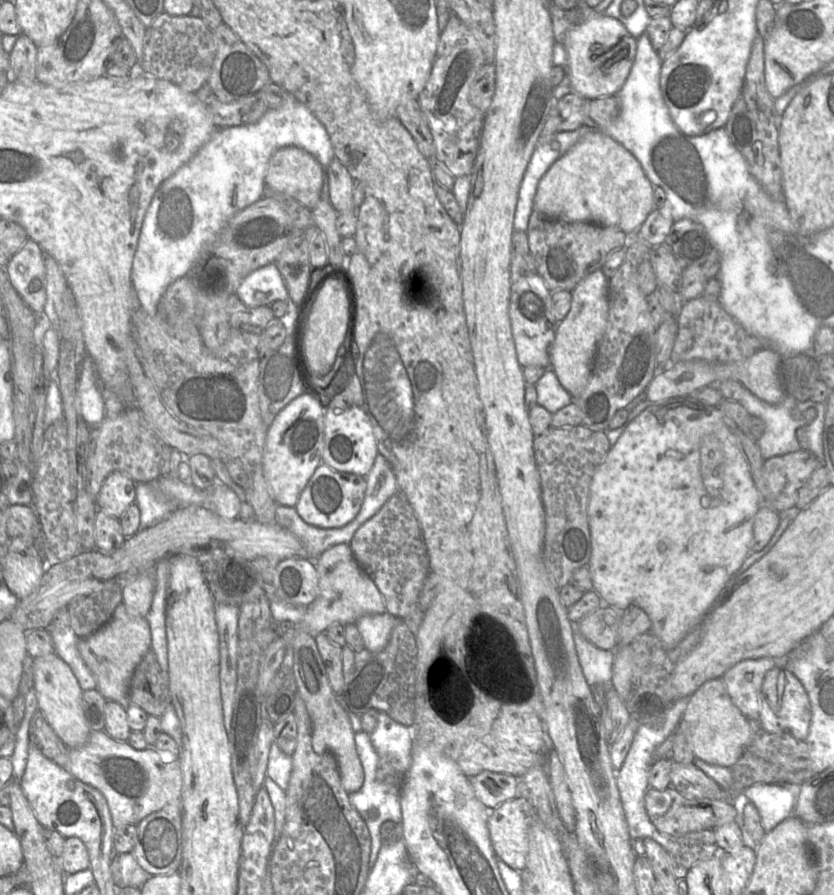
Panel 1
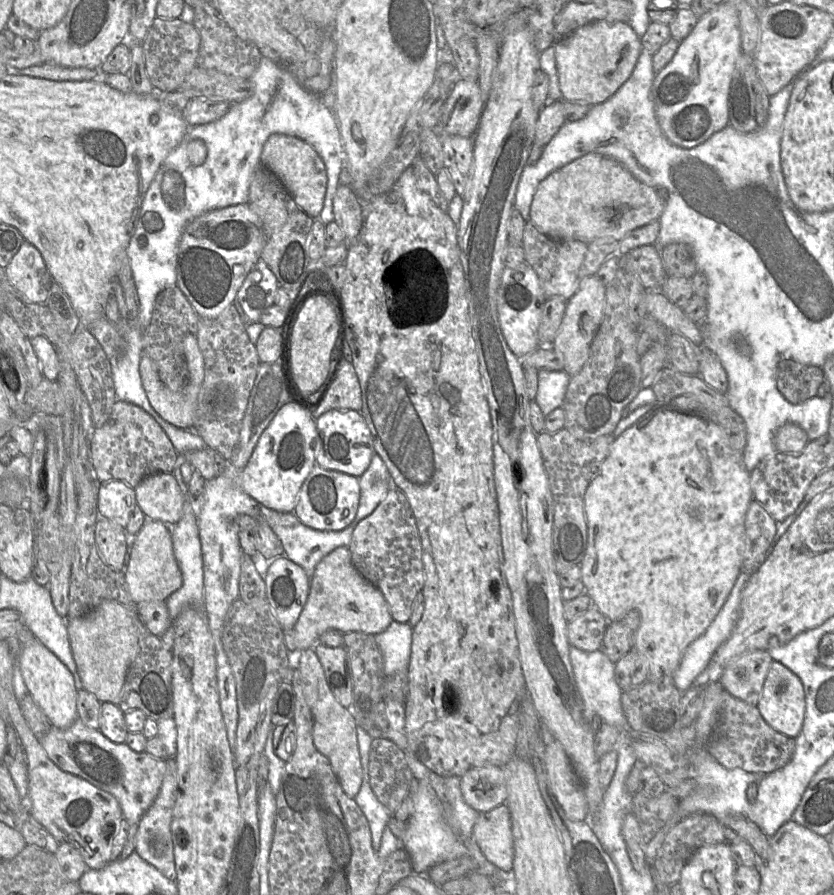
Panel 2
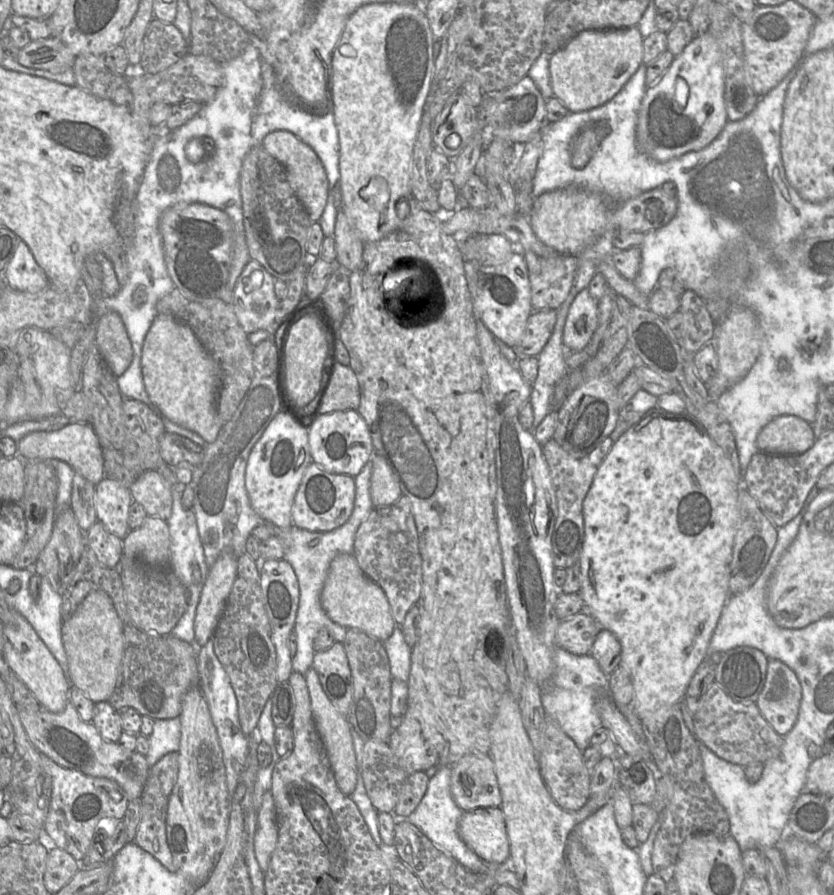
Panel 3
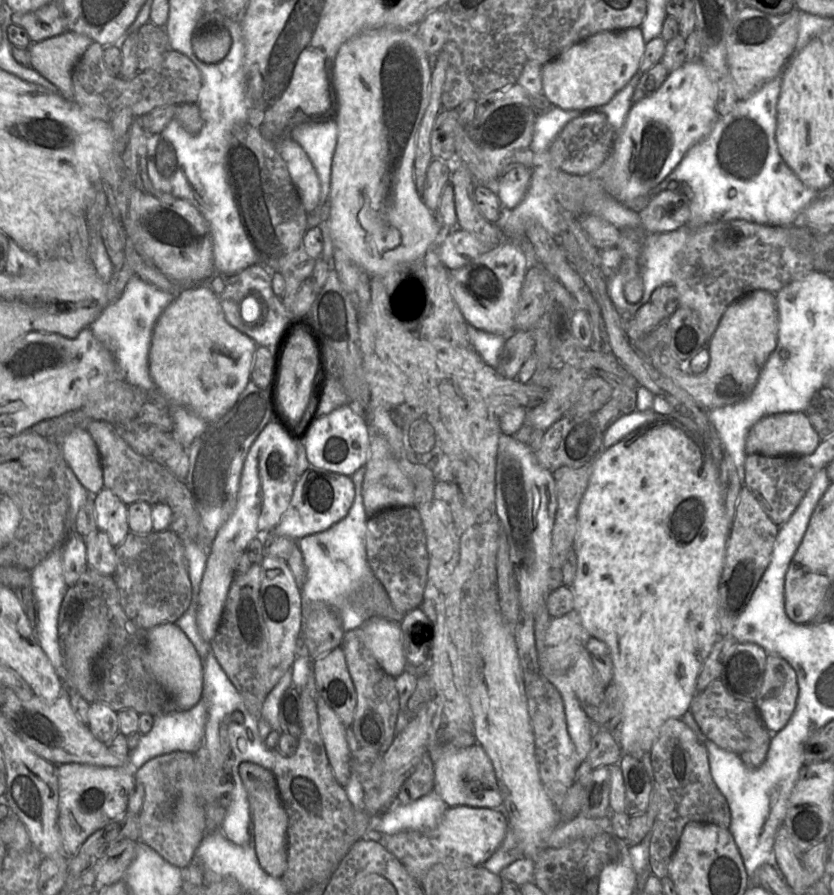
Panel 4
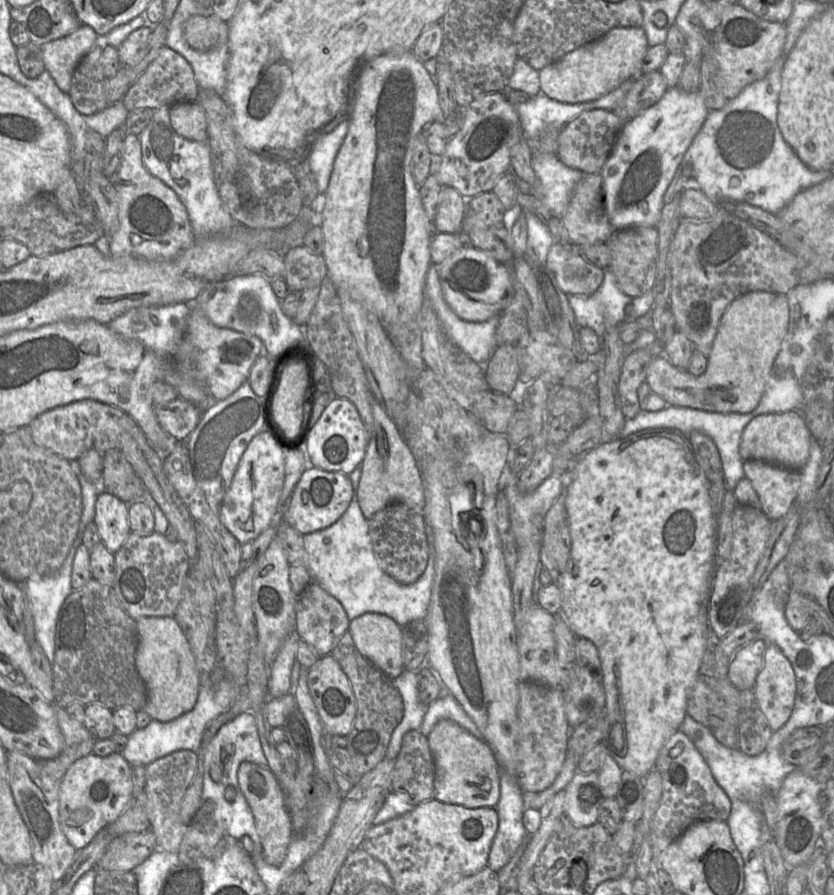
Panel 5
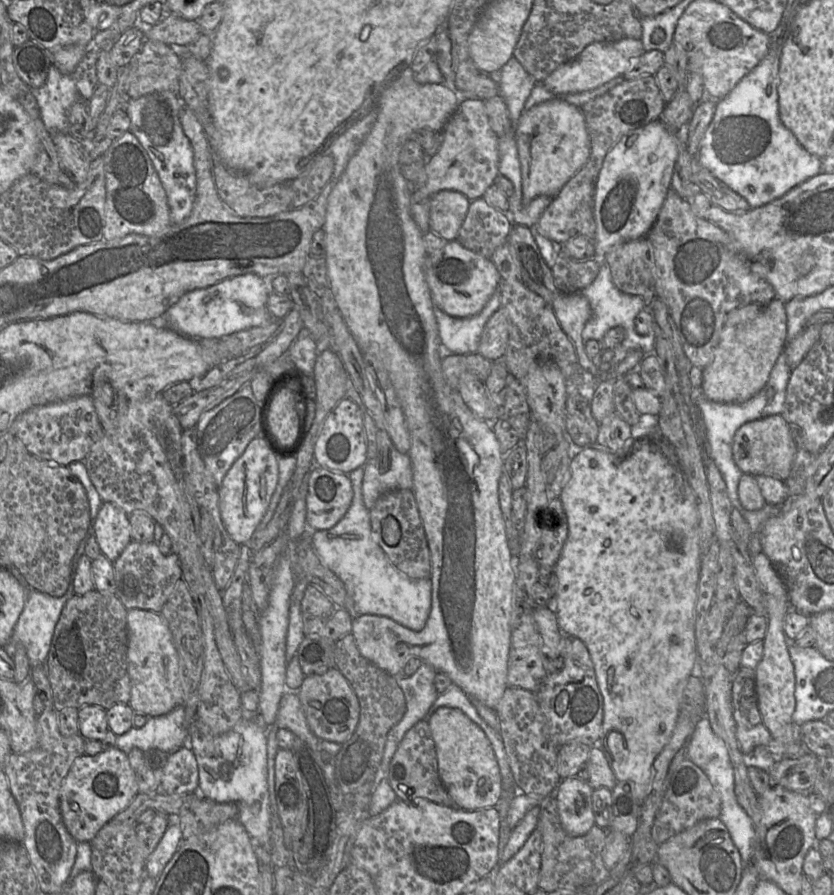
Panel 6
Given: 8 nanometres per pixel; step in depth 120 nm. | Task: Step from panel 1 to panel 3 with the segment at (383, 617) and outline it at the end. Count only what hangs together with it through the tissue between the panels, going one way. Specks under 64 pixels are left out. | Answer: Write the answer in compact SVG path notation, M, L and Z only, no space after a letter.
M399 625L383 641L383 644L388 655L392 678L408 682L411 671L412 648L406 643Z

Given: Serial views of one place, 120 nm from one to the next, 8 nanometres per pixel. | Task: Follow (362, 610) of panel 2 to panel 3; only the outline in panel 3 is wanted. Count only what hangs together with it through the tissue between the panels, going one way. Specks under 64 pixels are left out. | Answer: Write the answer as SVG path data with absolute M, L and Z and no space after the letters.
M339 553L331 561L321 592L321 604L335 623L347 629L362 630L381 641L386 640L398 625L383 589L362 571L352 553Z

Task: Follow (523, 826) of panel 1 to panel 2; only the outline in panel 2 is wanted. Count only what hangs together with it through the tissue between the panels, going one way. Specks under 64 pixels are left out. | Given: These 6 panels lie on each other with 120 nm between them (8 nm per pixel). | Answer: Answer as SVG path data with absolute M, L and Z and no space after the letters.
M506 804L480 813L473 827L473 839L492 864L503 871L512 871L514 845L511 815Z

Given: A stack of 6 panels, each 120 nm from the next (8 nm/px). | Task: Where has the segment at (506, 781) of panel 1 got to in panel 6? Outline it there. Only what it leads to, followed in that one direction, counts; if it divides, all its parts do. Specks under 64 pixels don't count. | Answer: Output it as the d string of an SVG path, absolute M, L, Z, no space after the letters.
M439 708L429 724L435 742L439 776L458 808L473 811L496 807L502 796L502 777L494 750L483 730L461 710Z

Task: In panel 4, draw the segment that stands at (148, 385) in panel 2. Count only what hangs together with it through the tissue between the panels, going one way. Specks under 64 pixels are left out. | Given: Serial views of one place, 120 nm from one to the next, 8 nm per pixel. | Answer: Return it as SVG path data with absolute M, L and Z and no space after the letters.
M209 283L200 284L178 293L158 318L149 350L149 373L169 404L184 407L210 423L232 408L250 382L257 347L227 323Z

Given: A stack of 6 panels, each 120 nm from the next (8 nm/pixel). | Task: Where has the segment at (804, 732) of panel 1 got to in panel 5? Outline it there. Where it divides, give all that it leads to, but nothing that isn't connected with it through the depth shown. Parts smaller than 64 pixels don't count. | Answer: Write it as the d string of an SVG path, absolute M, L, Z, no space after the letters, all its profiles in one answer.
M766 642L764 664L753 690L772 731L782 728L794 709L797 680L790 661L776 644Z

